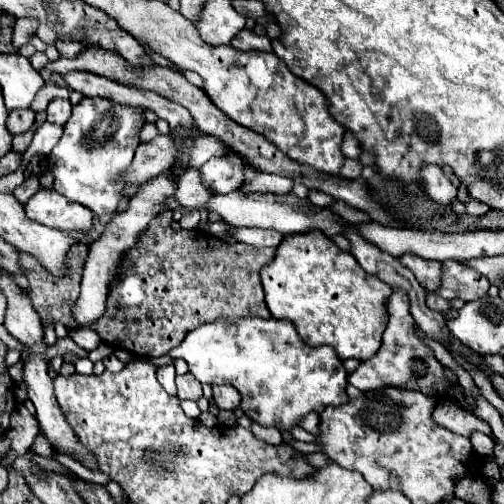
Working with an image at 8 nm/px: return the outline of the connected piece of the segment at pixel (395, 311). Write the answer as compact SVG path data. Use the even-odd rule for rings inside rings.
M398 290L388 300L388 326L382 334L382 346L374 354L374 358L368 358L360 362L358 370L348 376L348 382L356 386L360 392L380 390L386 386L396 386L404 390L420 390L424 396L432 396L440 402L440 398L446 398L452 390L452 382L444 376L444 366L434 358L434 352L430 346L426 346L414 328L412 316L408 312L408 296L400 294ZM420 370L422 370L422 386L420 386Z

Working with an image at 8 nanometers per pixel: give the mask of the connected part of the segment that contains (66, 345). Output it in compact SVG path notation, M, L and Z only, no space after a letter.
M69 336L57 338L56 343L48 348L46 355L50 362L54 357L63 356L67 352L74 352L80 358L88 355L88 352L80 348Z

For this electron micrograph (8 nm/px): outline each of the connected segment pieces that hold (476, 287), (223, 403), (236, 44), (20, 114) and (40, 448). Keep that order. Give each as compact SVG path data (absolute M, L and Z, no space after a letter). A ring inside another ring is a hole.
M444 260L440 288L436 288L434 294L446 300L462 298L464 302L472 302L482 298L488 292L488 286L488 280L480 276L476 270L468 270L460 266L456 260Z
M214 386L212 392L220 410L236 410L240 406L240 392L234 386Z
M242 30L234 40L232 40L232 48L240 50L240 52L250 52L250 50L272 50L270 48L270 38L268 36L256 36L252 30Z
M30 108L26 110L12 110L8 116L8 130L10 134L22 134L34 124L34 112Z
M40 430L31 447L38 455L53 459L55 451L54 449L51 449L52 446L48 443L45 437L41 435L43 435L43 433Z

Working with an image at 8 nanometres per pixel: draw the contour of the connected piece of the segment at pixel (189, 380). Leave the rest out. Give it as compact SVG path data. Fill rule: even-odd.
M190 372L184 375L177 375L175 383L177 386L176 396L178 398L192 401L197 401L198 398L202 398L202 386L200 386L200 390L198 390L198 384L200 384L200 382L196 382L196 378L194 378Z

